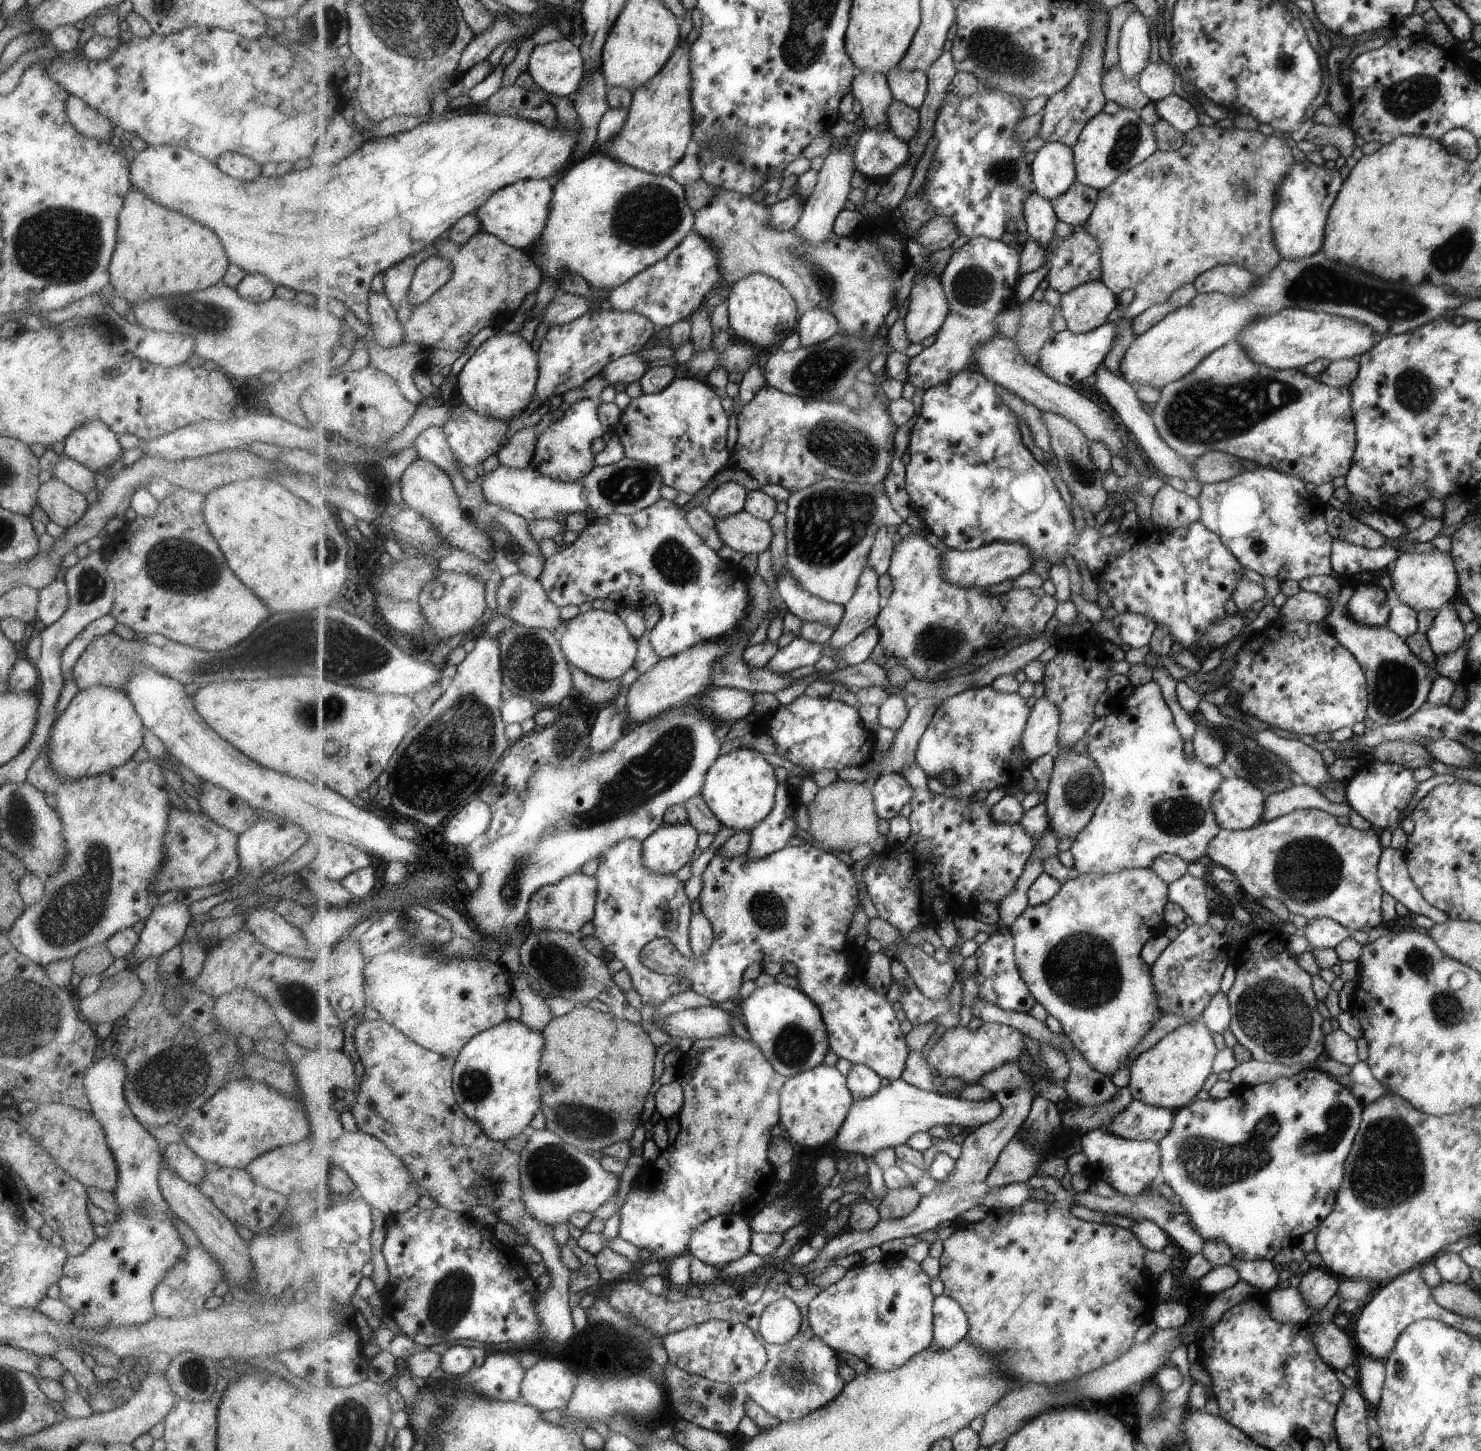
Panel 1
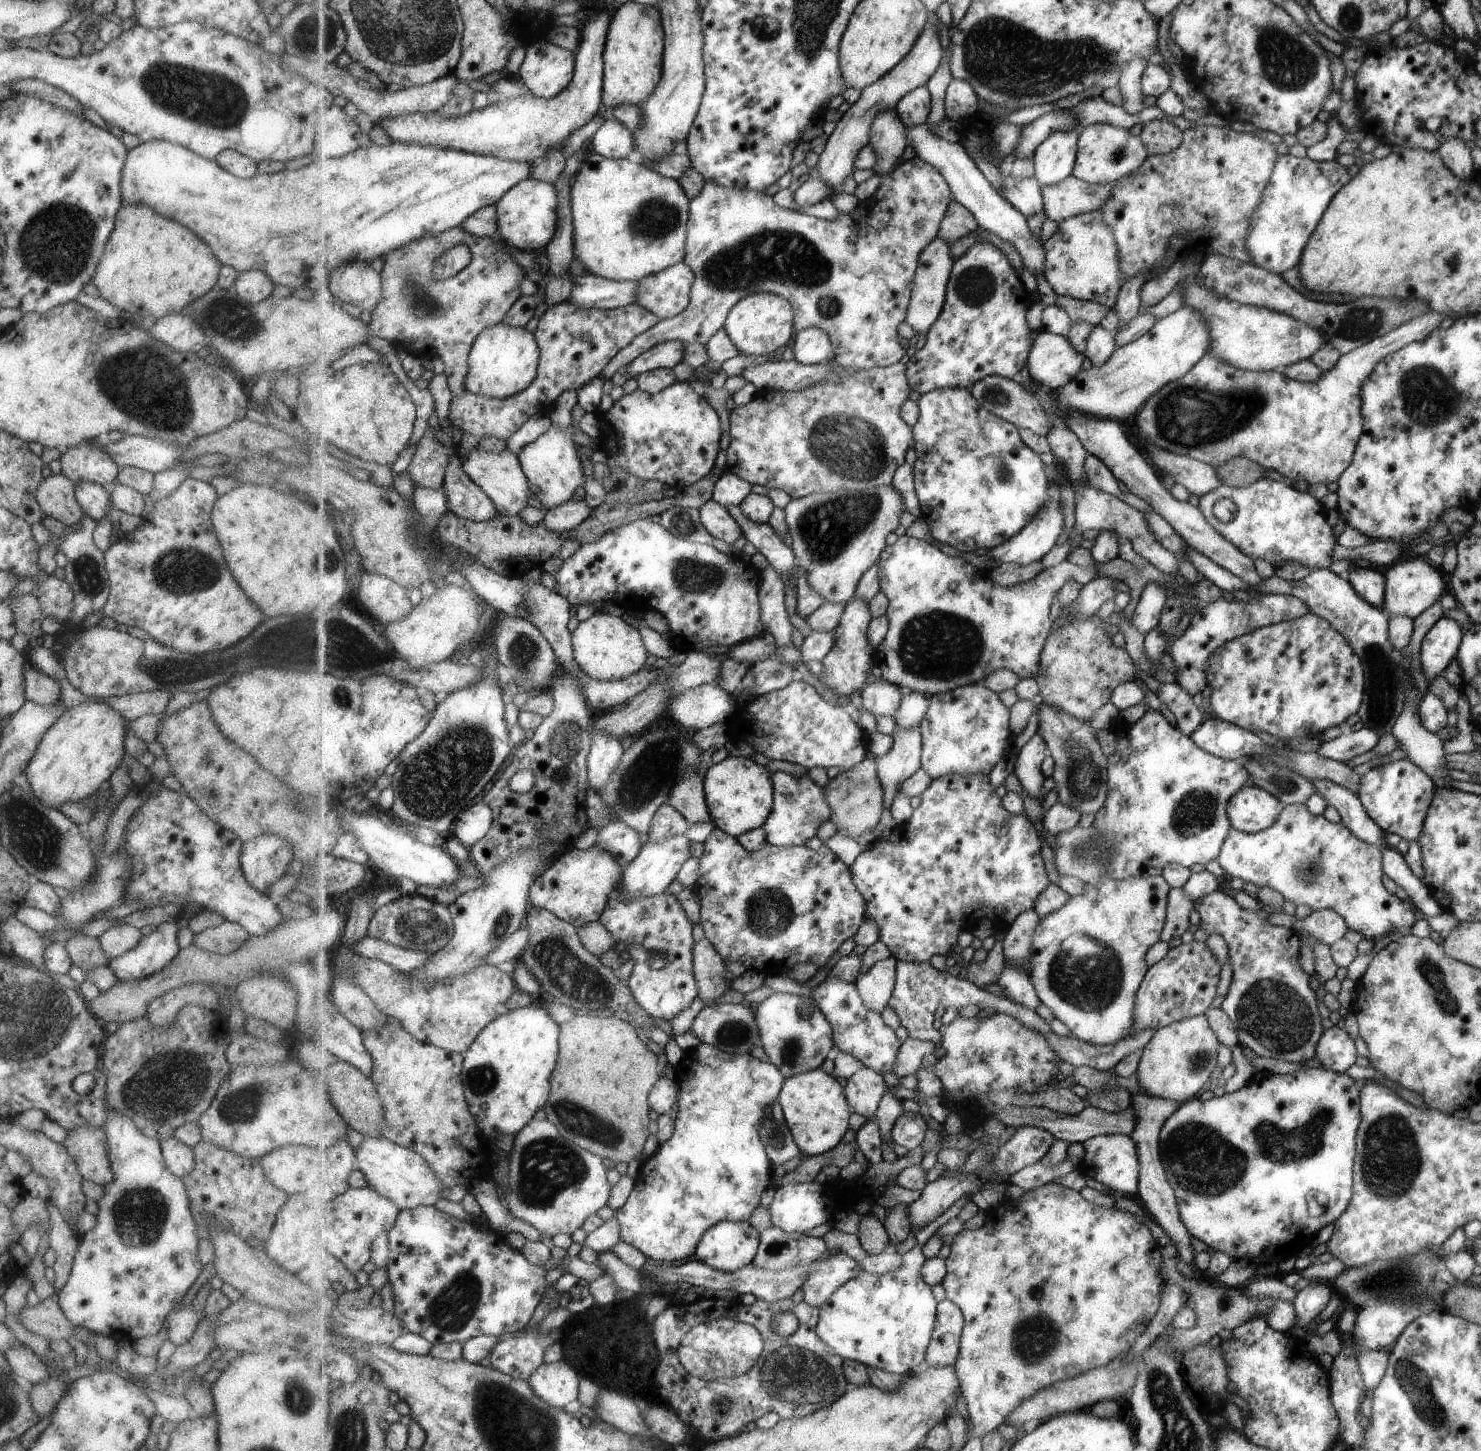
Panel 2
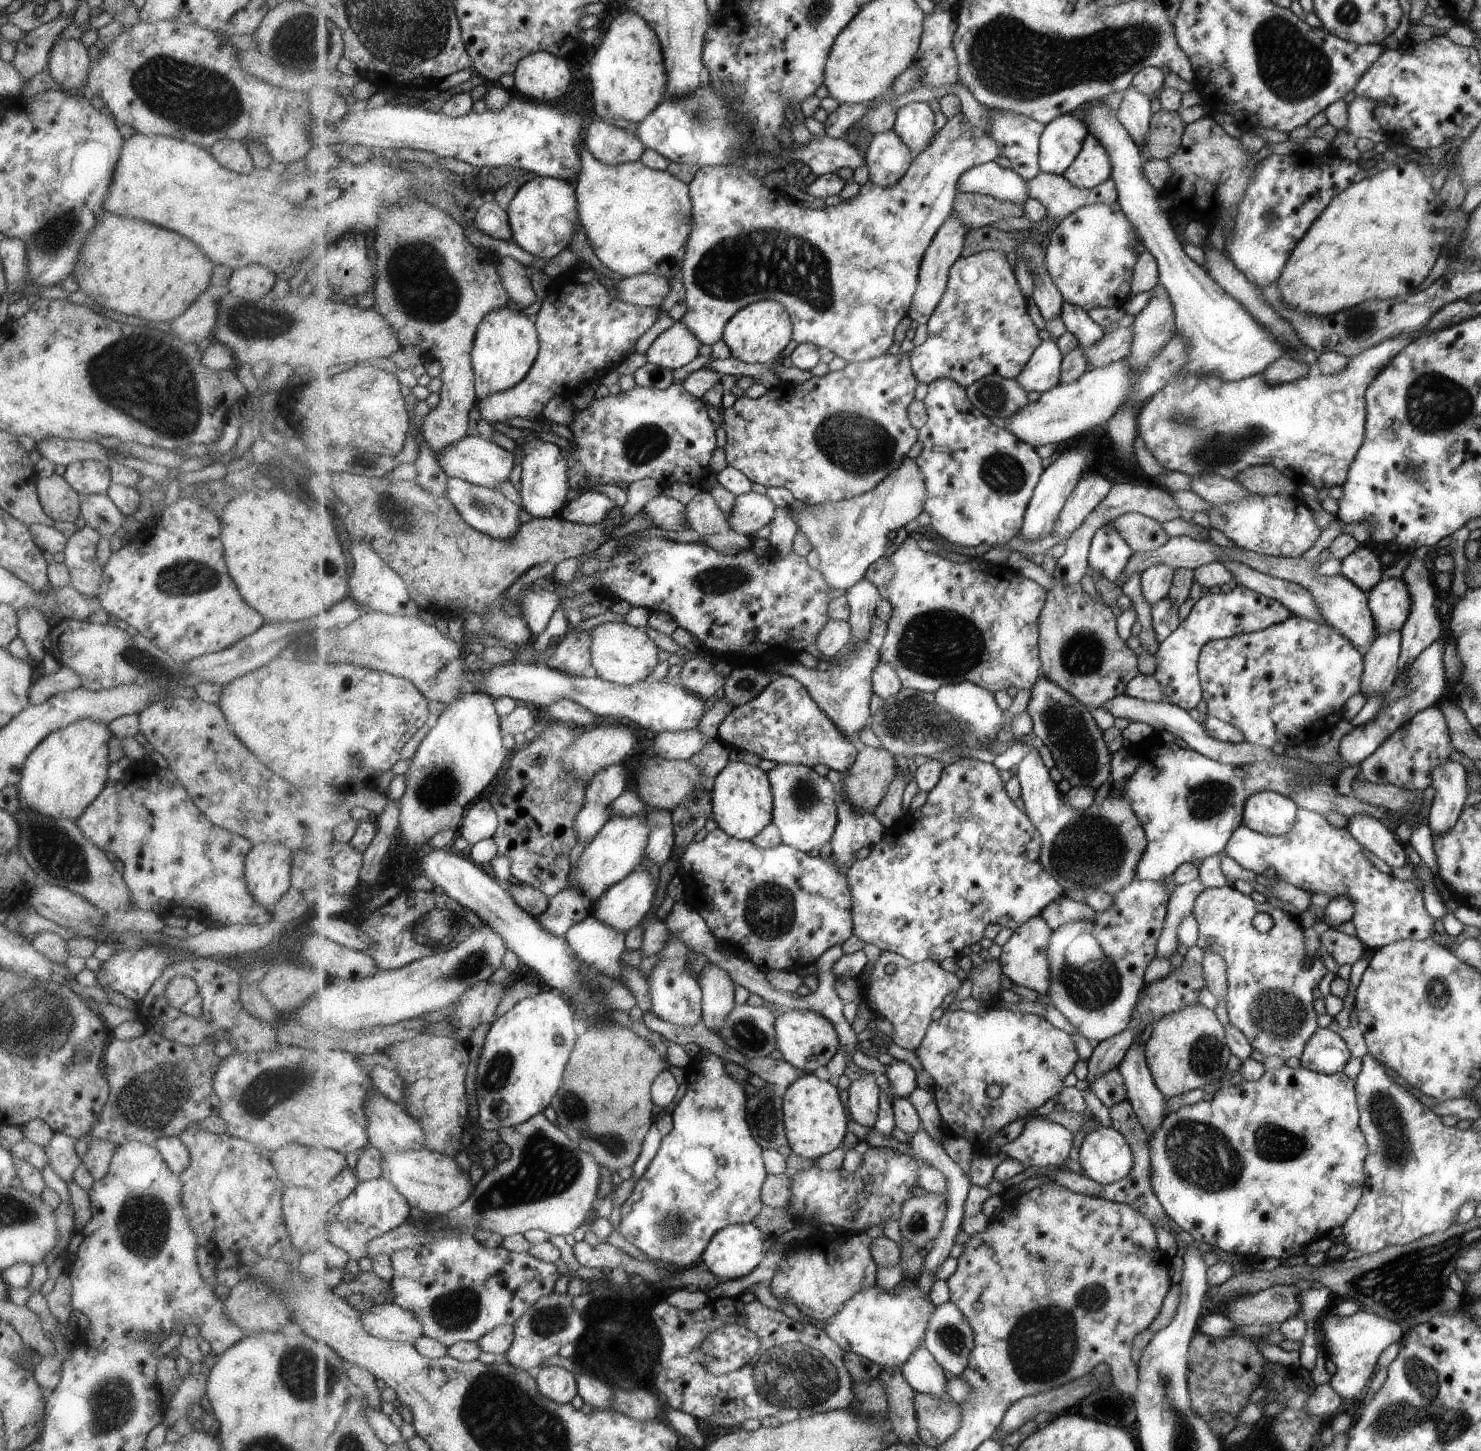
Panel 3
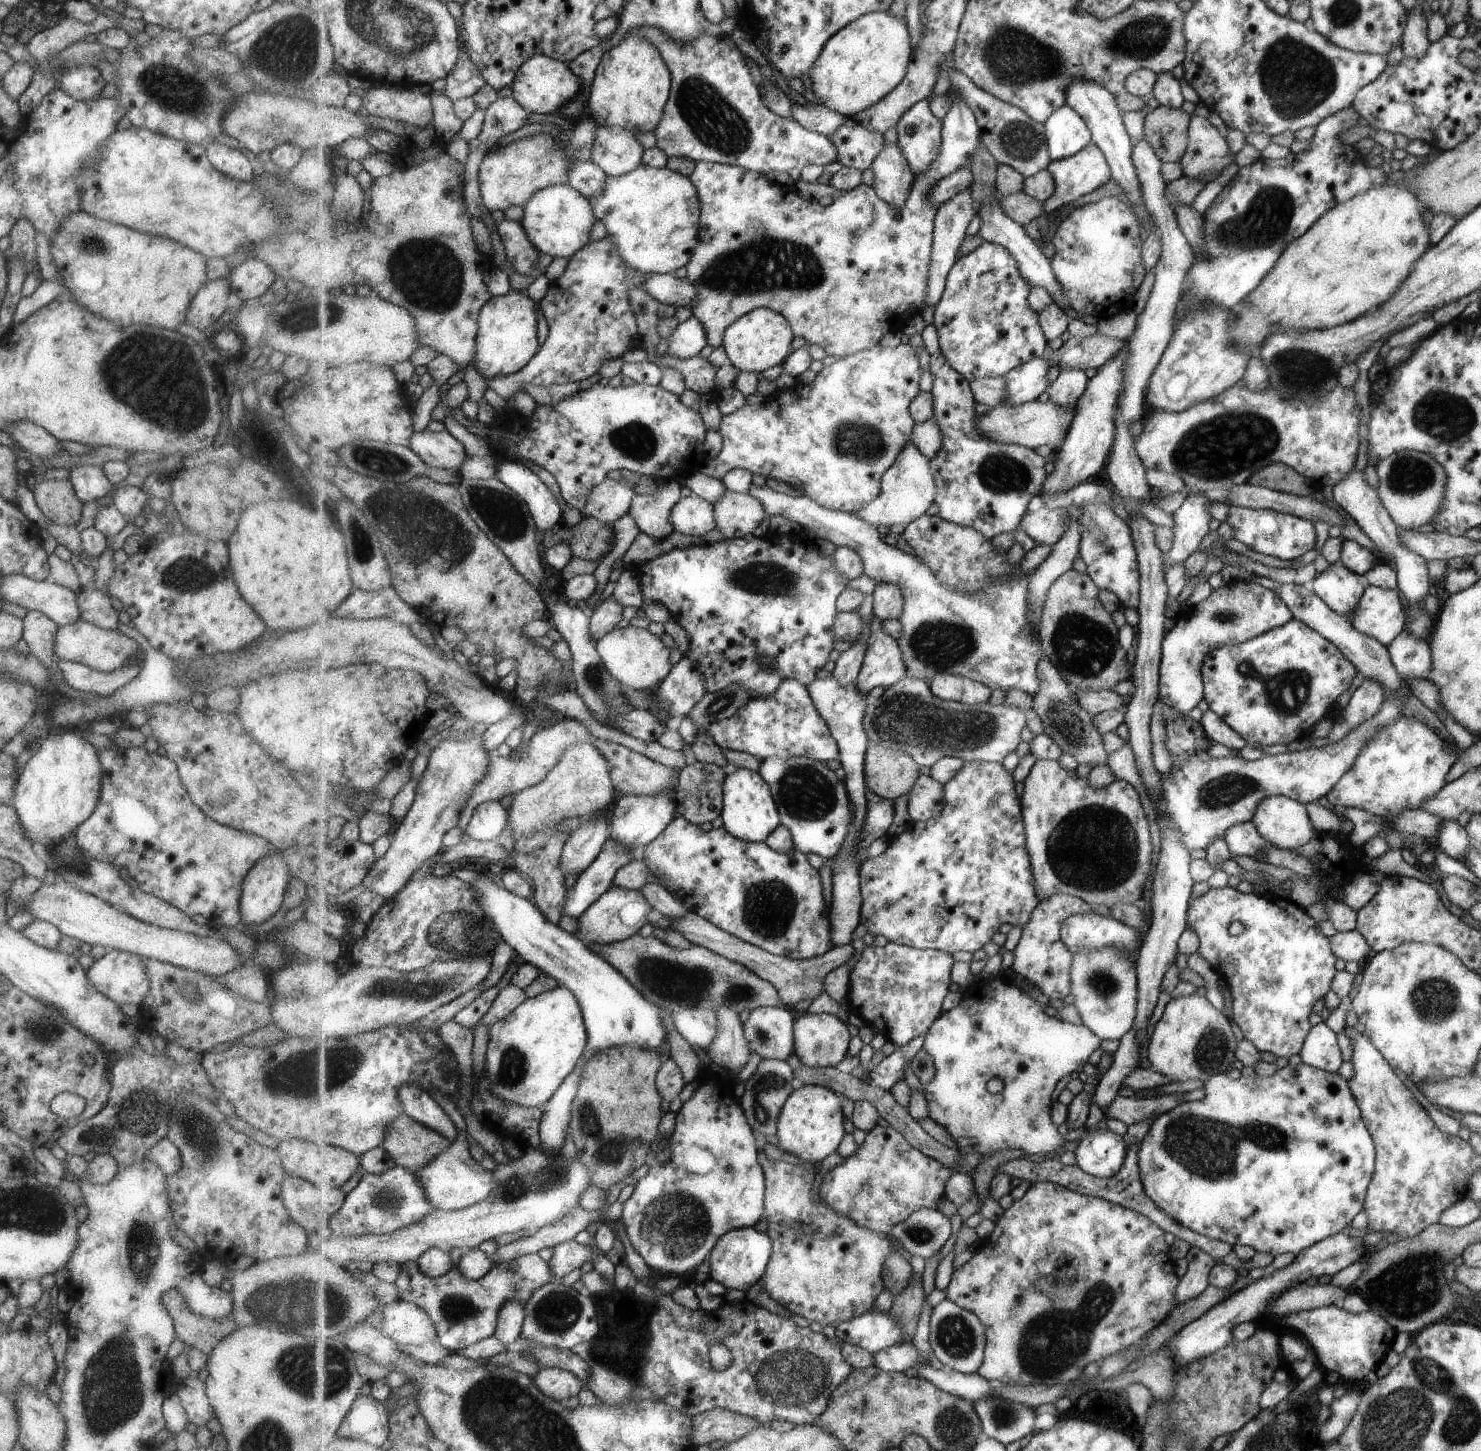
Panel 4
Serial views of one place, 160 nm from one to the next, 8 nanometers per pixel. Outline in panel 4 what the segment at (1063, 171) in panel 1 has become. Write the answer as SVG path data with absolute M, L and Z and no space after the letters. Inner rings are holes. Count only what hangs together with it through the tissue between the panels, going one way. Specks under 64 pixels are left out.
M1067 103L1058 108L1044 125L1053 161L1073 156L1093 142L1088 121Z

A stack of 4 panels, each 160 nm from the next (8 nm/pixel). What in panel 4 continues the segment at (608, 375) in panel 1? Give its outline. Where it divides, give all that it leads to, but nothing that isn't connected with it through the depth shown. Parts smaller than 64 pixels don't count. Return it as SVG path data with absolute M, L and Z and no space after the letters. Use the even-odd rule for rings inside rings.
M694 316L677 326L669 337L665 355L671 355L678 360L688 359L697 356L708 345L708 328L700 318Z

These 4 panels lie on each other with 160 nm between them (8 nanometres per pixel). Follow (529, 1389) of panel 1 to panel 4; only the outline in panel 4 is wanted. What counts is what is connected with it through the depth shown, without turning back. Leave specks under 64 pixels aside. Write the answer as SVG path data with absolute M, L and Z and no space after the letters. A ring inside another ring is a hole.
M543 1367L535 1378L537 1386L555 1400L564 1402L585 1389L585 1382L573 1371L559 1367Z

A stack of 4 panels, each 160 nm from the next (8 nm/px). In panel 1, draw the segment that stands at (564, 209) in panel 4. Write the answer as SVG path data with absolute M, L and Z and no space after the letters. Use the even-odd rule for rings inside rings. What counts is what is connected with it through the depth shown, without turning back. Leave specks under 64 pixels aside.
M520 180L490 196L475 214L479 217L483 231L495 235L512 247L529 251L541 240L548 225L553 195L554 188L549 184L549 180Z

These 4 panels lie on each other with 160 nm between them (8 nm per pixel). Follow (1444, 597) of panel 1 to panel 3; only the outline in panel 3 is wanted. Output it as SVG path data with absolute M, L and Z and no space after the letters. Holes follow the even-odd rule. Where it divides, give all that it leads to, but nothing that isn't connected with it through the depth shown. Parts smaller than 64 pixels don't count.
M1403 578L1380 580L1367 594L1378 634L1400 630L1404 626L1411 614L1412 594Z

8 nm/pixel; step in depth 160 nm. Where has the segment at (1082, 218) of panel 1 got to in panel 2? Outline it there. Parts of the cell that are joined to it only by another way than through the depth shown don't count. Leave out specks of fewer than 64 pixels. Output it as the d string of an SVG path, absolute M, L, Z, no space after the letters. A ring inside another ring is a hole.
M1133 172L1109 184L1088 184L1073 175L1061 184L1042 186L1046 216L1061 223L1079 214L1097 211L1113 196L1113 190L1131 174Z

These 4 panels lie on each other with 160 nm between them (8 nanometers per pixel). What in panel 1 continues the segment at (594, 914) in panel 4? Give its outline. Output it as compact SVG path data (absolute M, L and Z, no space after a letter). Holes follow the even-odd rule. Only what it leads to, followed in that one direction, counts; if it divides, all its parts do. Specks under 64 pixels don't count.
M664 823L644 840L644 865L658 875L676 875L692 861L698 847L700 832L690 823Z

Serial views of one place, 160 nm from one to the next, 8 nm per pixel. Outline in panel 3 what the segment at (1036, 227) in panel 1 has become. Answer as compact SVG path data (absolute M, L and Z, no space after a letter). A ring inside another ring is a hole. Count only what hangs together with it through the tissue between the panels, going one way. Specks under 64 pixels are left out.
M996 161L981 164L965 172L958 184L960 193L981 193L1013 204L1032 202L1029 180Z

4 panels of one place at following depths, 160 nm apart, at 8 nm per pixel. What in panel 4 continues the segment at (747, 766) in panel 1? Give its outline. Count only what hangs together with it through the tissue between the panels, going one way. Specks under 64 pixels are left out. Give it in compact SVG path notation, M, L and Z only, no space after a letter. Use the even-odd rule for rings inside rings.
M737 769L728 774L724 782L723 826L737 838L751 842L766 842L769 835L782 824L780 809L777 806L771 785L759 772Z

